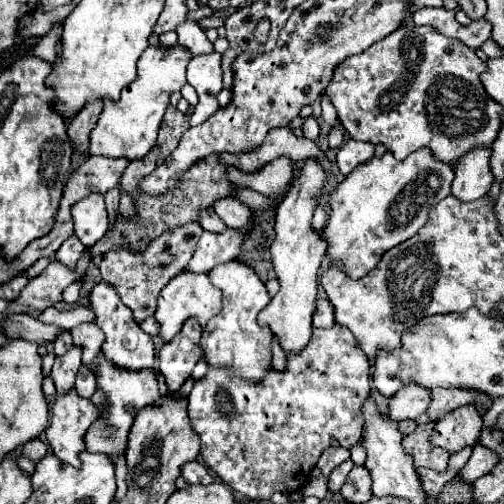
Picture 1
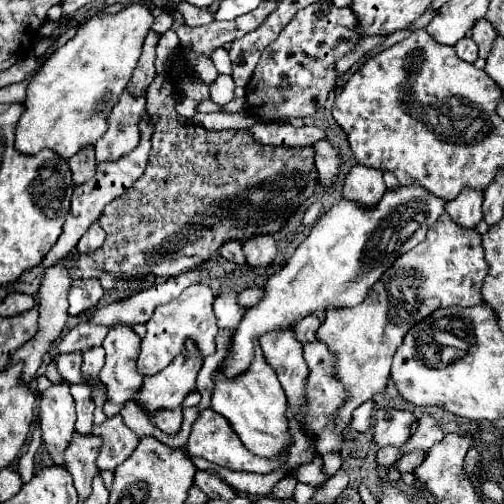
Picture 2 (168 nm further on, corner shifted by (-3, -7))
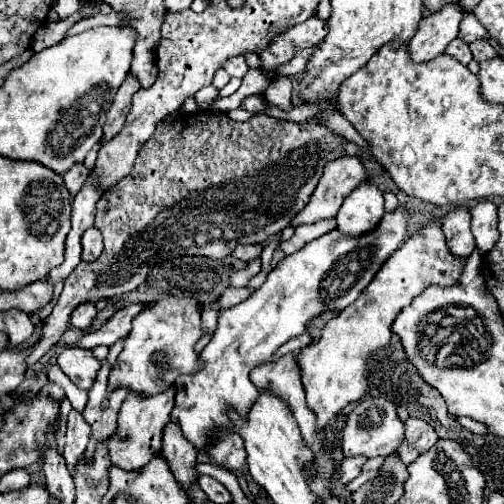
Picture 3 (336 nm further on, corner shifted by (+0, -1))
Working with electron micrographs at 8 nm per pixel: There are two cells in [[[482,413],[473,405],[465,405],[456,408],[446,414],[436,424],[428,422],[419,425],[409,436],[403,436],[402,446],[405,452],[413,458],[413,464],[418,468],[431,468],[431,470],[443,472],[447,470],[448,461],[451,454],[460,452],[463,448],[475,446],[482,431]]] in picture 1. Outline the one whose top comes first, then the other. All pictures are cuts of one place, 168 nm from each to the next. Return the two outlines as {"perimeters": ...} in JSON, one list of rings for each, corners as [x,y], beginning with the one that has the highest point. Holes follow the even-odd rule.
{"perimeters":[[[[473,405],[456,408],[434,425],[431,443],[456,454],[463,448],[475,446],[482,431],[482,413]]],[[[430,422],[419,425],[409,436],[403,436],[402,446],[413,458],[416,469],[431,468],[438,473],[447,470],[450,454],[446,449],[432,445],[431,436],[434,425]]]]}

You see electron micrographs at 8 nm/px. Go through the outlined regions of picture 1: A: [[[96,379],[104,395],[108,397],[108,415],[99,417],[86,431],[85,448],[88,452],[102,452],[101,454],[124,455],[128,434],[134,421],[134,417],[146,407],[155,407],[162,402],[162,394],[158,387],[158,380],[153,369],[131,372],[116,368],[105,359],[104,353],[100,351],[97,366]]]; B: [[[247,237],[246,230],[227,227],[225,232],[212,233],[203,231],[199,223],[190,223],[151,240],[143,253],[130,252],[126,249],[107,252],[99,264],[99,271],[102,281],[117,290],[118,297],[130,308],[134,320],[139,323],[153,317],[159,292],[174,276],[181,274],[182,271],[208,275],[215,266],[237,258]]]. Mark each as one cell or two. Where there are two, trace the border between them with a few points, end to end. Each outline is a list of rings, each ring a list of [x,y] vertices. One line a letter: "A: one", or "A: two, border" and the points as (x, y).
A: one
B: two, border (202, 230), (193, 254), (183, 270)

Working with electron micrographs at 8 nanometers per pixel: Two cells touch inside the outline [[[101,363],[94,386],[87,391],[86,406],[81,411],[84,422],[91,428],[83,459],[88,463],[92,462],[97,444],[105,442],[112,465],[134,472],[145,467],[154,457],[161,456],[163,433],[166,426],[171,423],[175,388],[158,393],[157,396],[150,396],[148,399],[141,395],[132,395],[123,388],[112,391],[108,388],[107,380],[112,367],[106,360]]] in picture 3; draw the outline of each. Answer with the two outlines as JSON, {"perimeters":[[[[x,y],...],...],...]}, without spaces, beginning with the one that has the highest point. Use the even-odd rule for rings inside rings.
{"perimeters":[[[[106,360],[101,363],[94,386],[87,391],[86,406],[81,411],[84,422],[91,428],[83,453],[83,459],[88,463],[94,460],[97,444],[107,442],[117,429],[119,410],[128,396],[126,389],[112,391],[108,388],[107,378],[112,367]]],[[[175,388],[158,393],[157,396],[150,396],[148,399],[141,395],[132,395],[128,391],[128,396],[119,410],[117,429],[105,442],[113,466],[134,472],[145,467],[154,457],[161,456],[162,437],[166,426],[171,423],[174,402]]]]}

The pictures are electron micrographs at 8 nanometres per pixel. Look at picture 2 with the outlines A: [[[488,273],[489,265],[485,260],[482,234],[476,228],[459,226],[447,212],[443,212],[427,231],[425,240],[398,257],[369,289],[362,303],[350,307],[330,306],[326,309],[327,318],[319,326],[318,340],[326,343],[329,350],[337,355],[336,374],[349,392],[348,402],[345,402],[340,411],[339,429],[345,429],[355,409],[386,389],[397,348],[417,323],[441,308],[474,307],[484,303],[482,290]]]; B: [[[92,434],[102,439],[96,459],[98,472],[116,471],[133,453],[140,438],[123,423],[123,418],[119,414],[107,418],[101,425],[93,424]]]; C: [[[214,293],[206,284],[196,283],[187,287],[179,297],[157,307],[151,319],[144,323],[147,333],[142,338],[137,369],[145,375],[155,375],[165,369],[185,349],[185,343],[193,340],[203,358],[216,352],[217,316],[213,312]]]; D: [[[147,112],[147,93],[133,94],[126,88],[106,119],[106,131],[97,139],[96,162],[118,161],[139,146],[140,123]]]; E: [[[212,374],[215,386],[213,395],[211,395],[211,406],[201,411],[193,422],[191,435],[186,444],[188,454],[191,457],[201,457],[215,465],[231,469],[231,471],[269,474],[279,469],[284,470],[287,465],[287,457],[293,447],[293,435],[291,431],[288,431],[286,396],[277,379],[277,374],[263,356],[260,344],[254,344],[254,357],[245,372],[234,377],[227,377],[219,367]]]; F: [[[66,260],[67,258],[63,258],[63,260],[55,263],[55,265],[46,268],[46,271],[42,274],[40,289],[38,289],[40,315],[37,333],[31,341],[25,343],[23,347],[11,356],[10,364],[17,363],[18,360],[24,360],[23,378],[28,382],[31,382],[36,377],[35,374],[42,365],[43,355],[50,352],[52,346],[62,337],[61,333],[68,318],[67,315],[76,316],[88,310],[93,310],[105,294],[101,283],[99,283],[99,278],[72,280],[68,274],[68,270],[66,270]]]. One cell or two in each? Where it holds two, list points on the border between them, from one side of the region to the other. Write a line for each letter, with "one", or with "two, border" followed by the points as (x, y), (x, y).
A: one
B: one
C: one
D: one
E: two, border (210, 408), (224, 416), (240, 440), (255, 454), (278, 454), (286, 441), (288, 431)
F: two, border (72, 280), (66, 293), (68, 313)

